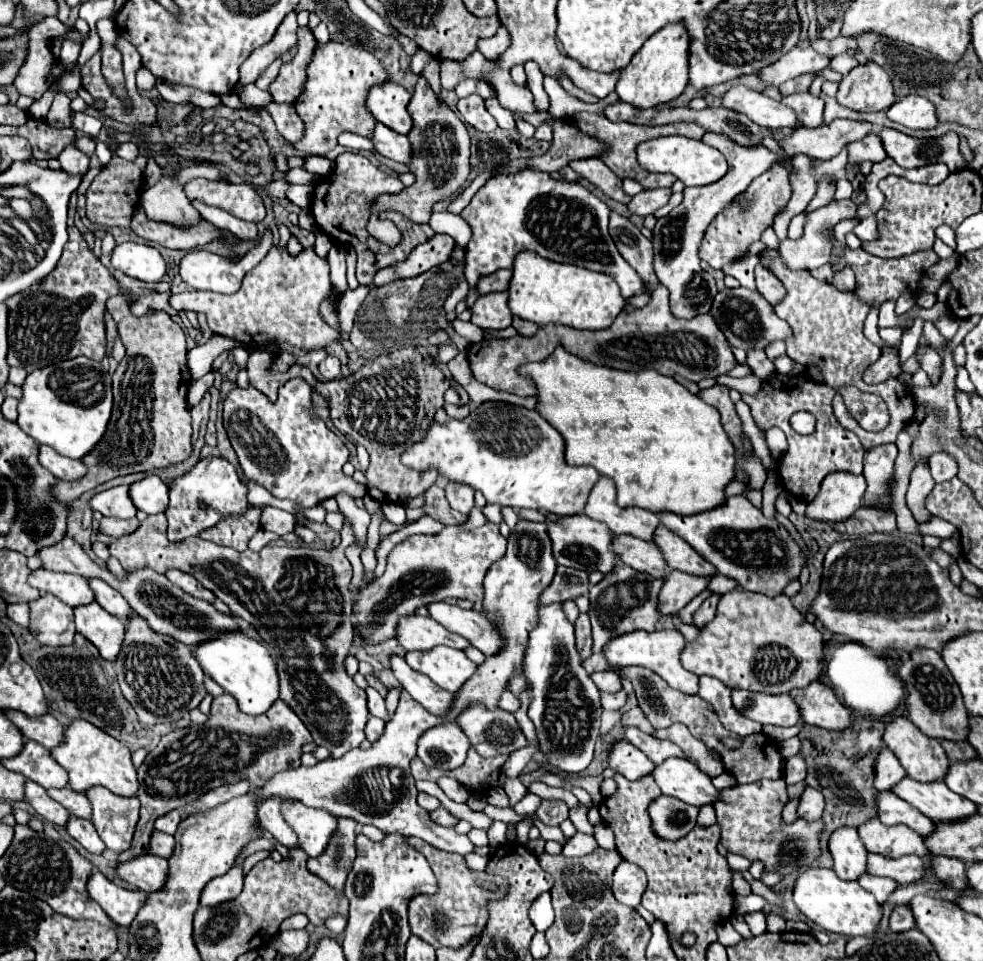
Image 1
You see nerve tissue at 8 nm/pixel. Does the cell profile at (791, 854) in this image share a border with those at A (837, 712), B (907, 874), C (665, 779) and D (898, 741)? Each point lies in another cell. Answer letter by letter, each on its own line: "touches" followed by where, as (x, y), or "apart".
A: apart
B: apart
C: touches (716, 798)
D: apart

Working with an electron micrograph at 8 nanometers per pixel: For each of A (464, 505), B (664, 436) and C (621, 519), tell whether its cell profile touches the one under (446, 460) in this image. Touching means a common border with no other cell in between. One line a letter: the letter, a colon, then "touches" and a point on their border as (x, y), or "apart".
A: touches (460, 485)
B: touches (564, 445)
C: touches (589, 494)

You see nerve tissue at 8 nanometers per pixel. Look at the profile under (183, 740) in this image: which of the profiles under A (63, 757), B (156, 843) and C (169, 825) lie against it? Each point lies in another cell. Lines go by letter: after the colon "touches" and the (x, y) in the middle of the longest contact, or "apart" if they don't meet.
A: touches (138, 781)
B: touches (149, 839)
C: touches (164, 814)

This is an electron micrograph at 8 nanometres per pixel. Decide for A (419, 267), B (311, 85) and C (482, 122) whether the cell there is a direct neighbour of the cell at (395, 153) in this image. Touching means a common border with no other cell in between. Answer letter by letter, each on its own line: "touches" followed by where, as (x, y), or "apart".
A: apart
B: touches (372, 130)
C: apart

